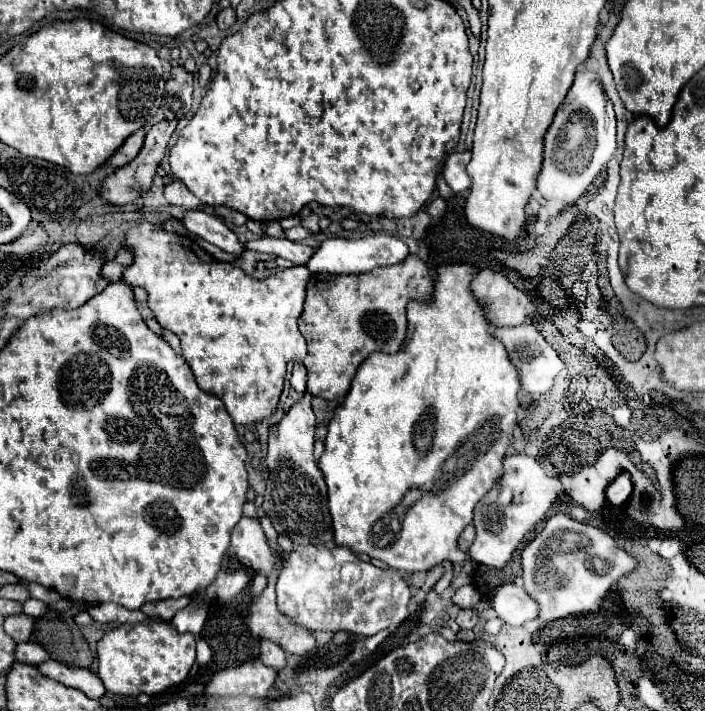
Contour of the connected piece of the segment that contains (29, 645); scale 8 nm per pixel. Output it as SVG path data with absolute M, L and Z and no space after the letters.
M21 642L15 648L15 662L37 664L37 662L45 662L45 660L49 660L49 654L45 650L39 650L39 646L35 642Z

